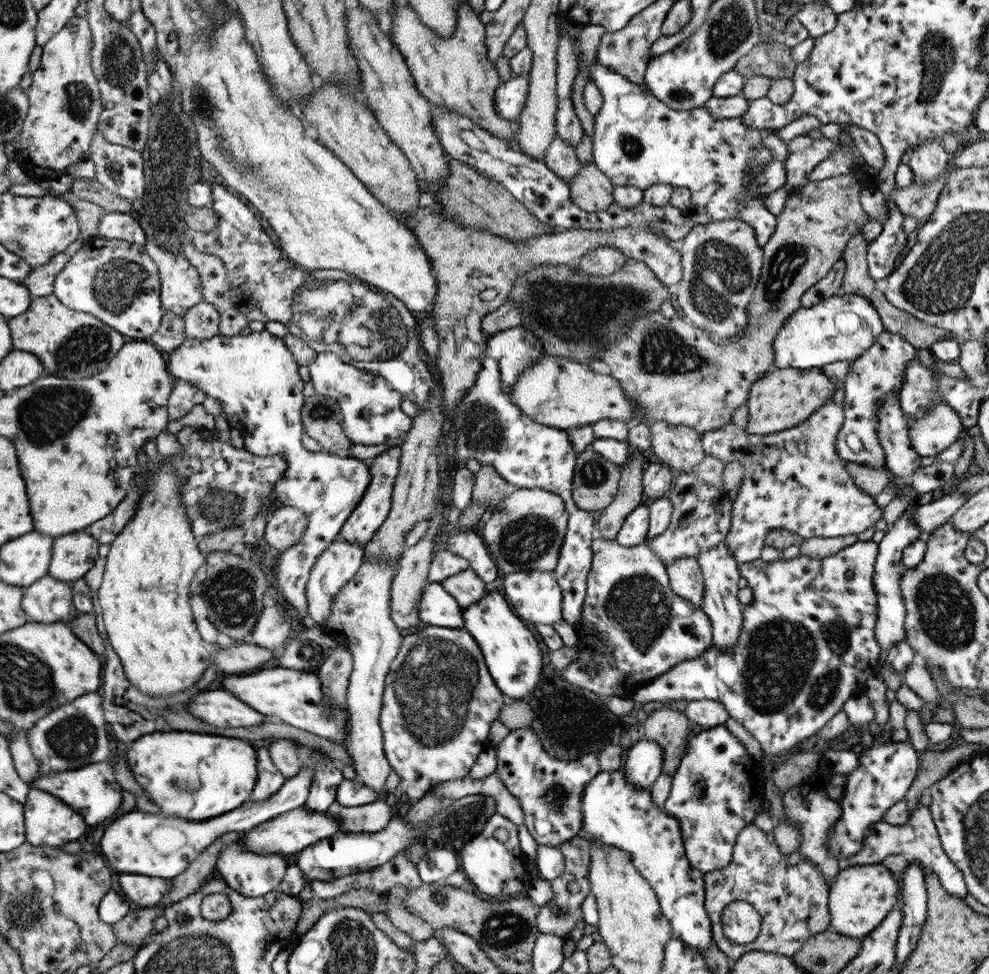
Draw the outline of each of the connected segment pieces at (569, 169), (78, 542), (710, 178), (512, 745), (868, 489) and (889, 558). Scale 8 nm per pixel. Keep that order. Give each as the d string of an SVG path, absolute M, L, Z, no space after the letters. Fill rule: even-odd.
M556 133L554 139L552 139L552 144L546 149L546 158L543 162L556 175L564 177L568 184L580 169L580 161L574 150L575 148L570 143L566 143Z
M89 530L56 538L50 575L69 584L86 577L98 560L98 540Z
M598 62L591 69L589 82L598 86L603 99L598 114L594 115L593 162L611 178L614 187L632 185L644 190L654 183L686 187L691 192L691 202L686 213L695 224L705 225L736 220L739 200L742 199L744 191L756 197L760 195L764 199L785 184L784 160L788 156L788 145L778 137L776 129L754 129L744 123L742 117L714 117L704 106L692 110L674 110L644 87L630 82L622 74L617 74ZM758 145L772 151L772 162L756 170L754 174L748 174L746 167L750 161L750 151Z
M518 728L512 730L495 748L497 771L496 776L502 780L504 786L510 790L510 794L520 801L524 809L524 824L532 838L539 845L554 846L559 848L562 842L566 842L572 836L581 834L582 831L582 796L584 788L601 771L597 755L584 755L579 761L566 762L552 758L540 744L538 732L532 728Z
M847 461L845 464L846 470L848 470L849 476L853 479L856 487L871 497L875 498L889 483L894 481L886 468L877 469Z
M910 508L902 513L894 523L892 528L885 531L882 540L877 544L877 558L874 566L874 574L872 582L874 591L876 591L876 603L878 603L878 620L876 620L876 641L880 643L879 662L883 663L888 658L888 651L892 649L894 643L904 641L906 639L906 630L904 621L906 620L906 608L902 593L900 592L900 580L908 569L903 564L904 550L910 547L912 542L916 542L921 538L922 530L914 523L912 519L912 511Z

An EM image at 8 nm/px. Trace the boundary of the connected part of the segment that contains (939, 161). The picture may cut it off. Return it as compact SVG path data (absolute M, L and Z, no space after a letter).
M924 139L916 149L910 151L908 165L914 171L914 184L922 185L924 181L938 177L944 171L949 158L950 155L944 151L940 139Z

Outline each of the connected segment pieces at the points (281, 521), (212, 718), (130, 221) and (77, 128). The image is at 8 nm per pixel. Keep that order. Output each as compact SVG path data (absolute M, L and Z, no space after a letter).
M279 506L267 518L264 538L268 548L286 551L300 542L308 526L306 513L300 508Z
M224 689L204 690L200 693L186 704L186 709L210 726L222 729L258 726L268 719L268 716Z
M106 212L98 224L98 235L106 239L118 239L128 243L145 244L147 233L139 220L130 213Z
M75 15L43 46L40 68L34 72L32 86L26 91L30 108L18 137L21 153L29 163L27 171L32 176L52 179L65 173L68 166L87 160L90 156L90 145L102 112L101 92L92 73L92 43L89 22Z

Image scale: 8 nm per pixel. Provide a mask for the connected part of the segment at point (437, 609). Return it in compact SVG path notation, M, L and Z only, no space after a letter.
M429 582L426 585L418 606L420 620L432 626L464 629L462 612L463 608L458 604L456 598L440 583Z

